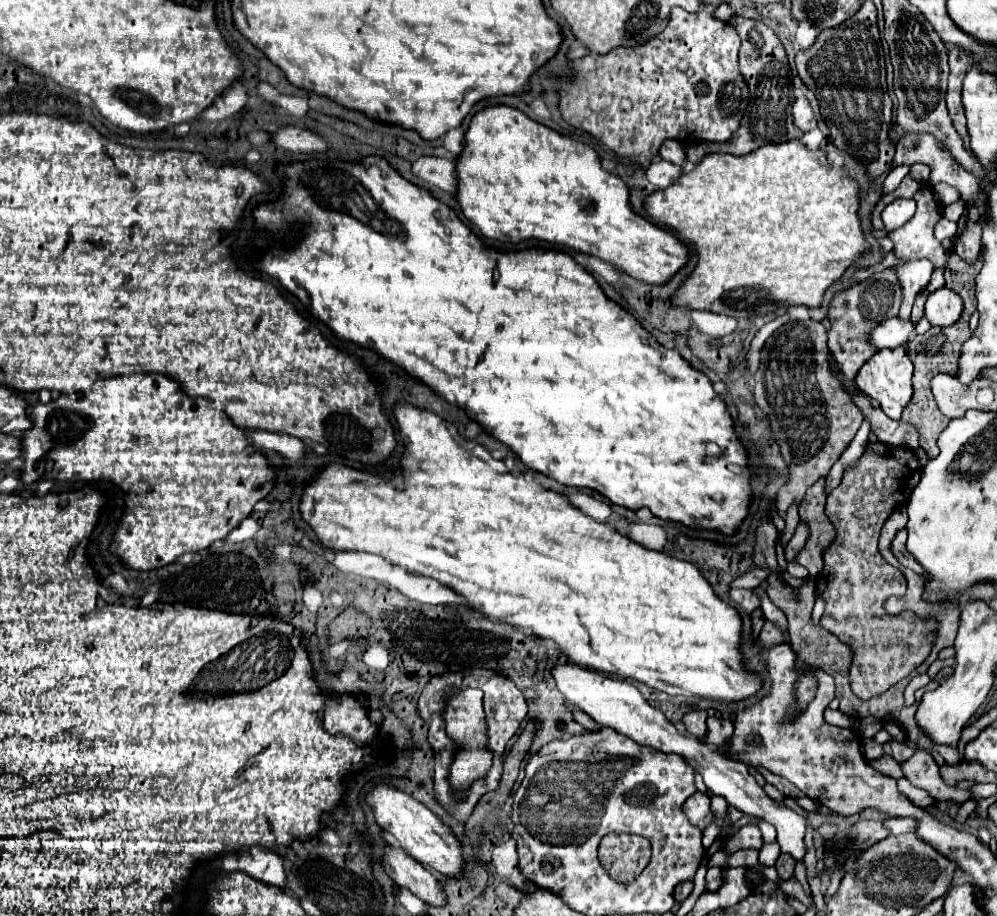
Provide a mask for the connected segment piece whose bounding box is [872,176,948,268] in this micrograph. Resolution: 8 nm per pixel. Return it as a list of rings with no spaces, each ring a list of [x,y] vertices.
[[[906,176],[894,192],[884,194],[884,196],[880,198],[880,202],[876,204],[876,208],[874,208],[874,212],[872,212],[872,224],[874,224],[874,228],[884,228],[880,214],[882,214],[882,210],[884,210],[890,202],[894,202],[896,198],[912,198],[912,200],[916,200],[916,204],[918,204],[916,214],[914,214],[904,226],[900,226],[900,228],[888,232],[888,238],[894,242],[894,252],[896,252],[896,256],[898,256],[900,260],[922,260],[922,258],[928,258],[928,260],[932,260],[932,264],[934,264],[936,268],[938,268],[938,266],[946,266],[948,256],[946,256],[942,244],[934,238],[934,226],[936,226],[936,222],[942,218],[942,210],[940,210],[938,200],[936,200],[932,188],[930,188],[928,184],[916,182],[916,180],[912,180],[910,176]]]

